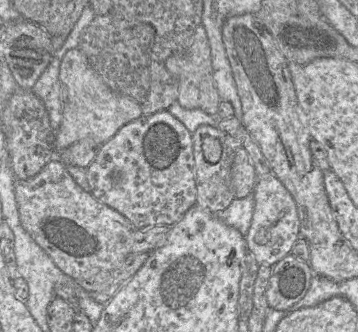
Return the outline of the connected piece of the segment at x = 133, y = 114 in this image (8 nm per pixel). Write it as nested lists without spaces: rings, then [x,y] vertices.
[[[73,48],[66,52],[59,68],[62,119],[55,132],[54,148],[62,152],[82,140],[105,144],[121,127],[142,116],[141,104],[131,97],[112,91],[92,68],[86,56]]]

